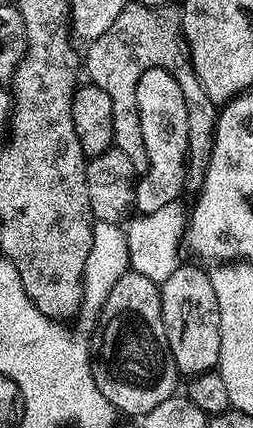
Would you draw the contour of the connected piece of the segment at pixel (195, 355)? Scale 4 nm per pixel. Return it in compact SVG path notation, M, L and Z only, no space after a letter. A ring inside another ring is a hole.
M191 266L170 269L164 275L159 297L169 350L180 377L196 378L216 371L221 354L221 314L214 279Z

